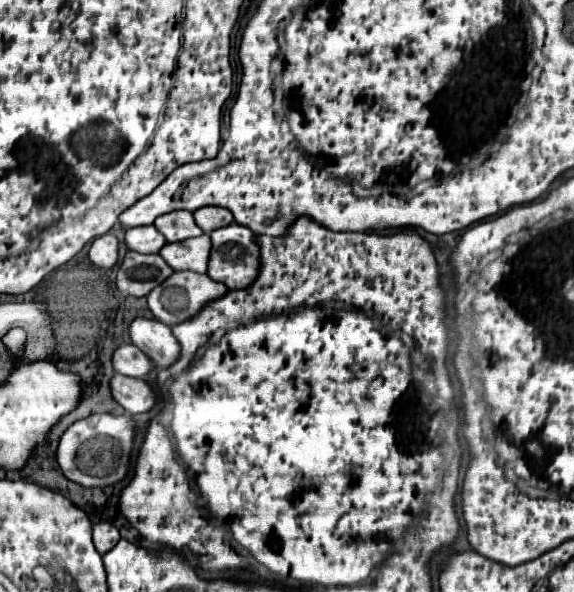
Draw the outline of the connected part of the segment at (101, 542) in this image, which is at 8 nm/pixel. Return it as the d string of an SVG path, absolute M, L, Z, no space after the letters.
M104 521L94 525L94 533L92 535L94 535L94 547L96 547L96 551L100 555L108 553L120 541L118 529L114 525L110 525L110 523L104 523Z

